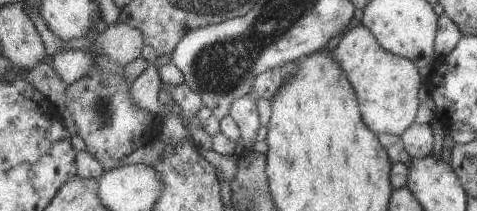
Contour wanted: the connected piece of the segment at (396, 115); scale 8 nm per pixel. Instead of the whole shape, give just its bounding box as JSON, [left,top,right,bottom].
[332,24,423,137]

